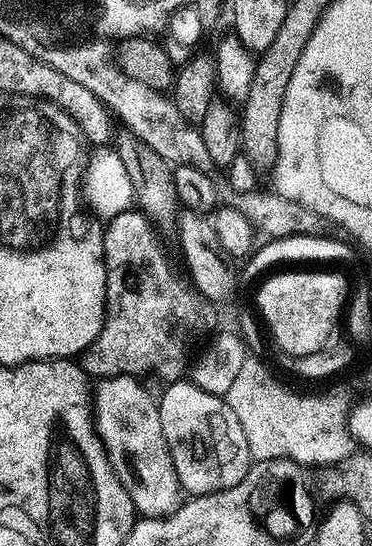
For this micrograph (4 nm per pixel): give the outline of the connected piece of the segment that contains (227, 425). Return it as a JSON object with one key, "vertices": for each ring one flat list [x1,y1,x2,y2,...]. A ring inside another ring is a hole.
{"vertices":[[190,380,170,382,163,388,164,395,158,398,162,432,181,487,192,496,234,488,234,484,247,476,254,461,246,444,246,432,242,432,242,424,238,424,238,416,234,416,221,395,206,392]]}

